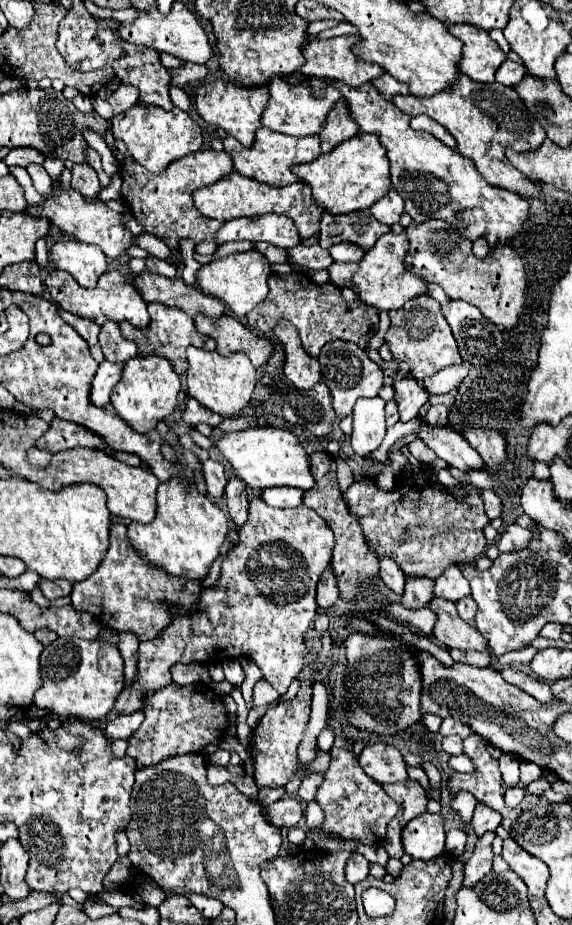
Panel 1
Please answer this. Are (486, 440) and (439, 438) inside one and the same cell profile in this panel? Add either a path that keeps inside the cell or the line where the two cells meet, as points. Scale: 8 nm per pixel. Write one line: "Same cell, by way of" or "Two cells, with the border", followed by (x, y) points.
Two cells, with the border (463, 434), (463, 436), (466, 438), (466, 441), (468, 441), (468, 443), (470, 443), (470, 445), (482, 456), (484, 463), (489, 466)

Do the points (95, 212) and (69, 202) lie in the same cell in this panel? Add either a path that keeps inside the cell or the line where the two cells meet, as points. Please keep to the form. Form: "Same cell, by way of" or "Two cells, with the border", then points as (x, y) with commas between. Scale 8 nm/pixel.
Same cell, by way of (82, 210)

